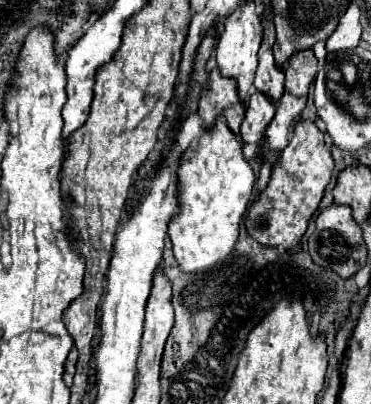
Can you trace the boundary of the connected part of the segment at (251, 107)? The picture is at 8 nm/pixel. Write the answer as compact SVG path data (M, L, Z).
M254 92L250 96L246 118L240 126L240 136L246 144L262 144L266 126L274 118L274 110L276 110L276 106L264 94Z

